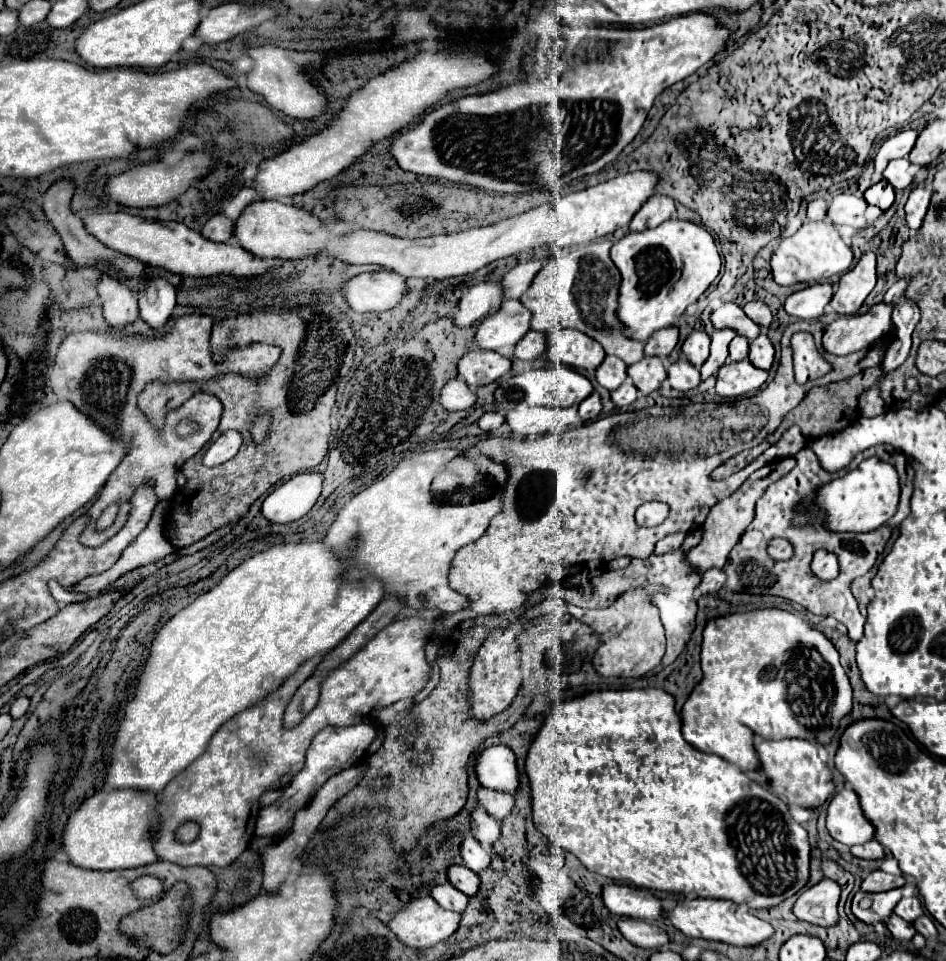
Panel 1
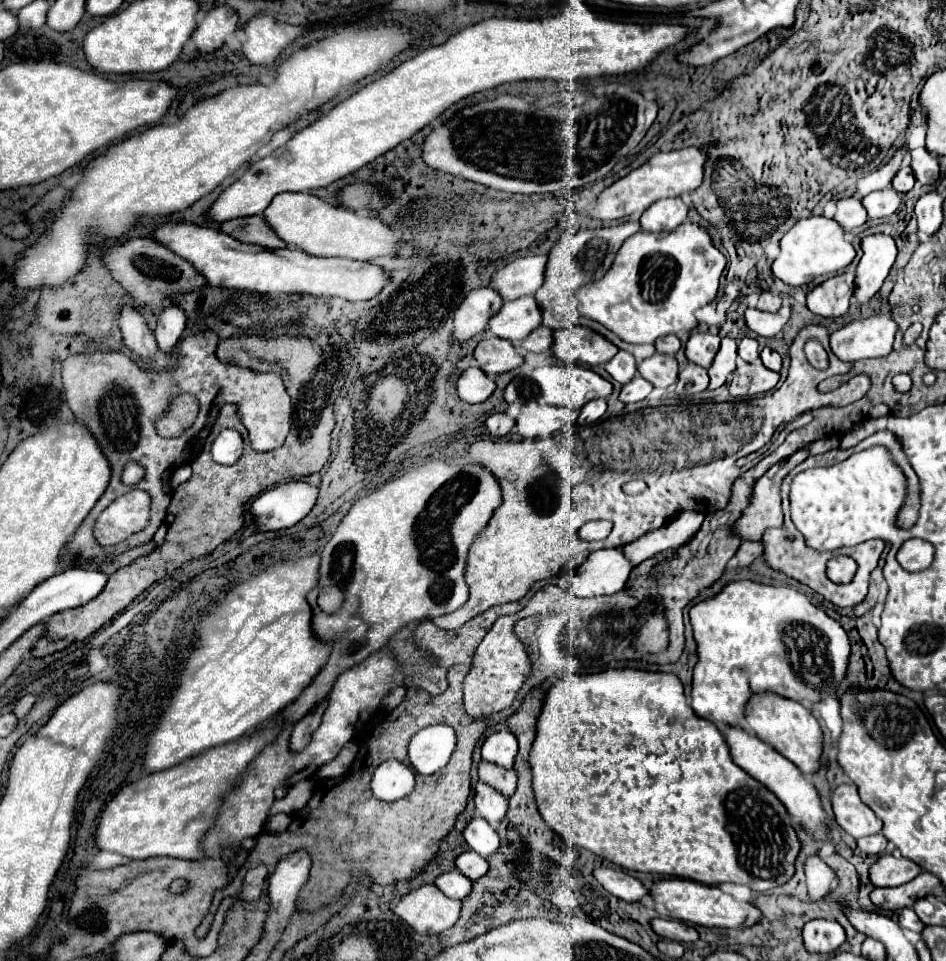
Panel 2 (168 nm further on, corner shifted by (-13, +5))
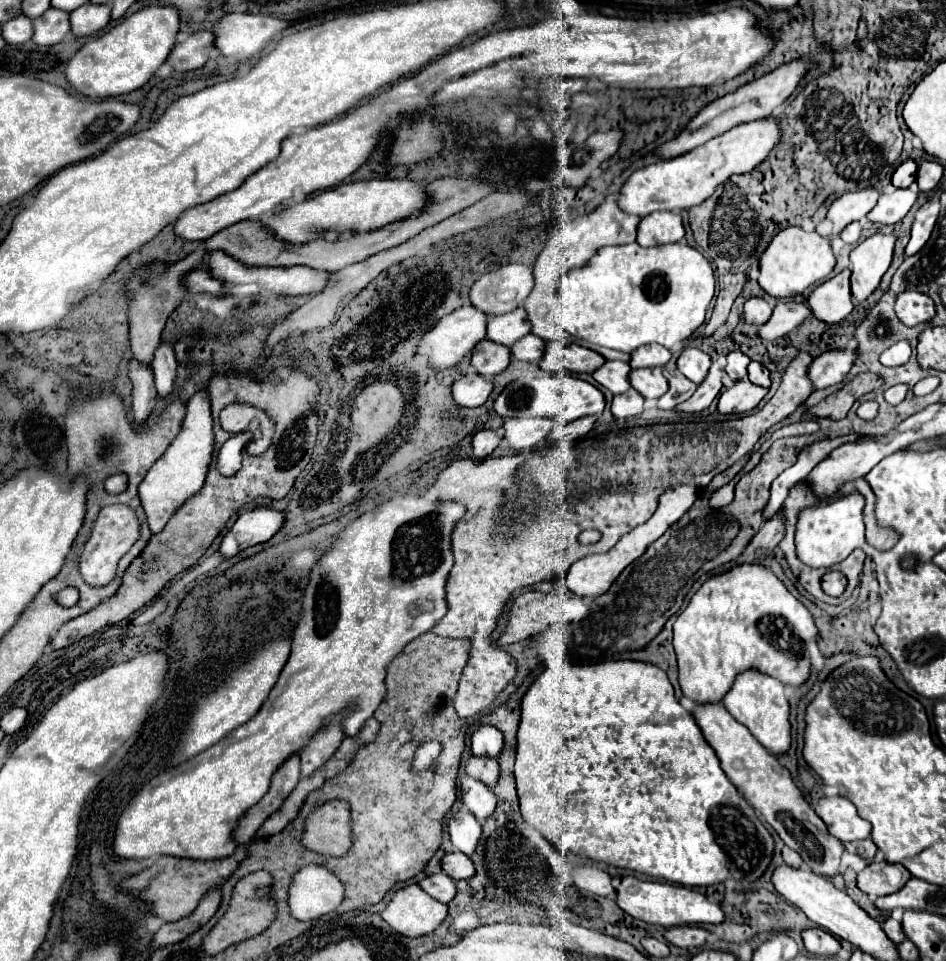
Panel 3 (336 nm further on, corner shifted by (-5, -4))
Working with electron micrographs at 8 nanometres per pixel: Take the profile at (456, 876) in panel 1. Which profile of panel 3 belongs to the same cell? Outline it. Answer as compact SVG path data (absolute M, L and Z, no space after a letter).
M450 852L450 854L444 854L442 858L442 870L454 880L464 880L464 878L472 878L474 864L466 854Z

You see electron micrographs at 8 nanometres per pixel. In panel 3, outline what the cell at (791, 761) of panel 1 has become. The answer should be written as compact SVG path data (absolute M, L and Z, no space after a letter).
M748 668L734 678L734 684L728 690L728 694L722 698L722 704L740 724L744 724L750 730L750 734L764 748L768 748L776 754L786 752L786 748L790 746L790 722L788 722L790 706L788 706L786 686L780 680L760 672L756 668Z

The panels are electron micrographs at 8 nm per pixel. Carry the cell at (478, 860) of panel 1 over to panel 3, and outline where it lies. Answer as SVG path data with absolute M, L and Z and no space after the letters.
M462 806L448 822L448 832L452 838L452 844L456 850L464 852L466 856L470 856L476 850L476 842L482 834L482 826L480 822L470 814L470 810L466 806Z

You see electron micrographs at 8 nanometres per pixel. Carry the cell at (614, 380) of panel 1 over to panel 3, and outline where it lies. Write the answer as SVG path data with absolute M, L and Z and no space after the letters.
M612 360L594 372L594 380L604 388L608 388L612 394L620 394L630 388L628 374L630 374L630 366L626 362Z

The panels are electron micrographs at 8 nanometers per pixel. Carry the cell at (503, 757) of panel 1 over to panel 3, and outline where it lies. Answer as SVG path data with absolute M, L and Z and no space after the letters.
M480 726L472 734L472 754L474 756L498 756L504 746L504 736L494 726Z

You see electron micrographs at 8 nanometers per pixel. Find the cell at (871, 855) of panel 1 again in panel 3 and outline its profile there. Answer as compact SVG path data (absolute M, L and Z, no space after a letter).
M866 838L866 840L858 840L858 842L848 842L846 850L852 852L852 854L862 856L866 860L872 860L874 854L876 854L876 844L872 842L872 838Z

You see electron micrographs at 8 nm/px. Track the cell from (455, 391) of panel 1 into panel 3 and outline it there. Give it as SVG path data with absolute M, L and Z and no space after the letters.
M470 372L452 384L454 400L466 408L482 406L488 400L490 392L492 392L492 382L476 372Z

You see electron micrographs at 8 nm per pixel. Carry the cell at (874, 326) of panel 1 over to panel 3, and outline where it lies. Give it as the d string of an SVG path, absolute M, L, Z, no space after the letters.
M830 350L818 356L808 372L814 390L822 390L844 382L856 360L856 350Z

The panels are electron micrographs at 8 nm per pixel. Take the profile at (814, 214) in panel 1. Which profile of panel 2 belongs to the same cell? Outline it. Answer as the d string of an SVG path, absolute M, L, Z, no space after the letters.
M842 197L836 201L836 215L834 219L846 229L846 231L852 231L860 225L866 223L866 213L864 213L864 207L860 205L860 199L856 197Z

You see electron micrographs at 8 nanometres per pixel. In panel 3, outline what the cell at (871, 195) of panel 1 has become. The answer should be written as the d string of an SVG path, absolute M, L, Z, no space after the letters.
M906 160L904 164L900 164L898 166L898 170L894 172L894 176L892 176L892 184L896 186L896 188L908 188L914 180L916 180L916 170L918 170L918 164L916 164L916 160Z

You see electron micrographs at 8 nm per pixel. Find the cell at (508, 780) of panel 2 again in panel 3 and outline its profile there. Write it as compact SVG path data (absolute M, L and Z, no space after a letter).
M470 756L466 764L466 774L484 782L486 786L494 786L498 782L498 760L484 756Z

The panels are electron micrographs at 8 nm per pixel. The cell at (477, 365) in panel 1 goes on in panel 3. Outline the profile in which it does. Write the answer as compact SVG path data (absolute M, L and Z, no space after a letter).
M484 338L472 352L472 366L476 368L478 374L486 378L500 374L502 370L506 370L508 364L510 364L510 348L496 344L492 340Z

